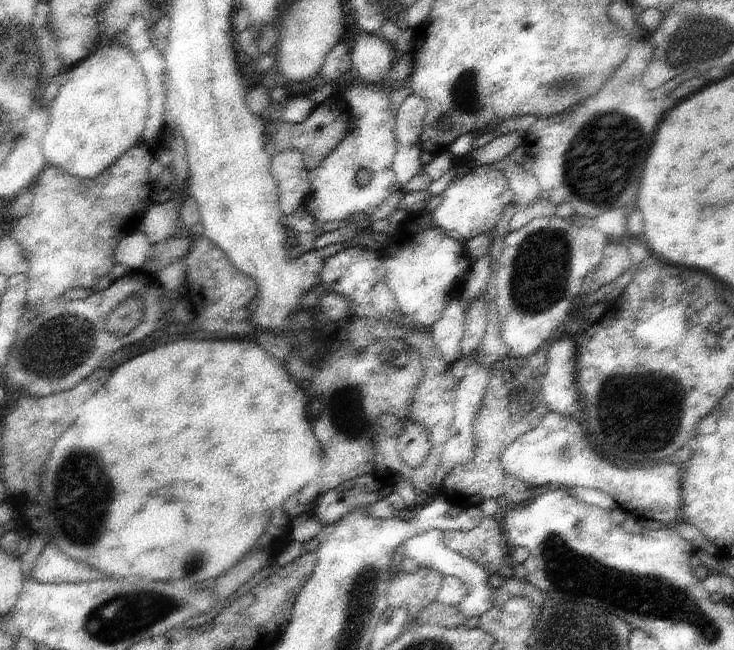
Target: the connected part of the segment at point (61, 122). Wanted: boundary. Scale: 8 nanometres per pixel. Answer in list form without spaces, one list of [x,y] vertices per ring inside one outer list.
[[[105,46],[93,50],[85,60],[71,68],[69,80],[59,88],[55,100],[49,104],[49,128],[43,134],[43,154],[51,166],[63,168],[67,174],[81,180],[93,180],[109,170],[129,148],[137,146],[149,118],[149,90],[147,78],[133,56],[131,48]]]

